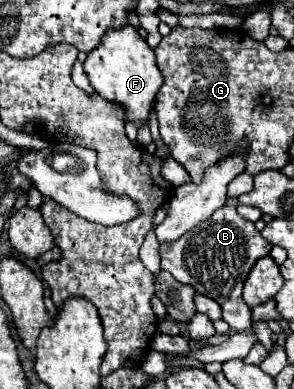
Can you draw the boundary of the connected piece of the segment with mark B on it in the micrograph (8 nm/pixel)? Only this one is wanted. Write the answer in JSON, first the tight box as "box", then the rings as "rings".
{"box":[160,205,272,331],"rings":[[[224,205],[212,213],[210,219],[184,233],[184,237],[160,245],[160,269],[184,285],[192,285],[196,293],[212,295],[222,307],[222,319],[234,331],[248,331],[252,327],[250,309],[244,305],[242,287],[254,263],[270,253],[272,245],[260,235],[252,221],[236,213],[234,205]]]}

